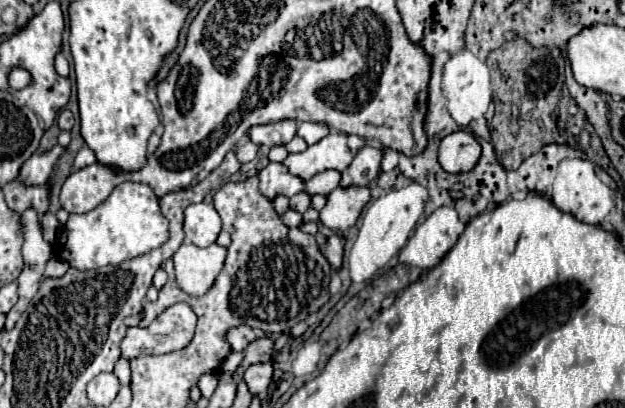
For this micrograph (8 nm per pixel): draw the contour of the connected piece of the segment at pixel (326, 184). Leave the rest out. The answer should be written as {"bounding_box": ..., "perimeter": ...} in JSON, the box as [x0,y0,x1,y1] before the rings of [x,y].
{"bounding_box":[307,170,341,196],"perimeter":[[[325,170],[325,172],[313,176],[313,178],[307,182],[307,192],[309,192],[311,196],[313,196],[313,194],[329,196],[329,192],[333,192],[333,190],[339,186],[339,180],[341,180],[341,174],[339,174],[339,172]]]}

